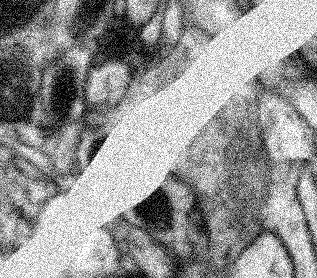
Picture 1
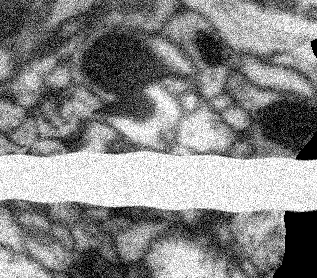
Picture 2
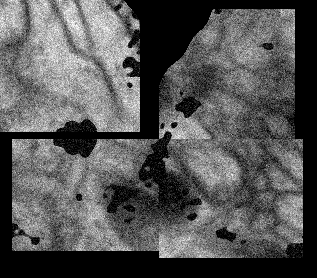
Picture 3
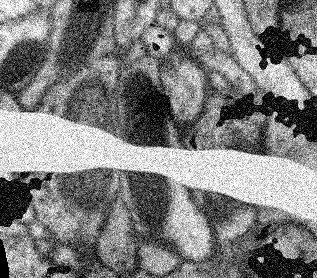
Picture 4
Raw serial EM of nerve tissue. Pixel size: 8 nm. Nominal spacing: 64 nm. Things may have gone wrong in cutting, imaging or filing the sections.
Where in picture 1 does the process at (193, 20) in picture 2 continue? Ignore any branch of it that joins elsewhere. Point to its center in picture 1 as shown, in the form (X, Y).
(65, 159)

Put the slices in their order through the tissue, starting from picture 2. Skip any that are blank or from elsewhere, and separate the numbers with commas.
2, 4, 3, 1

